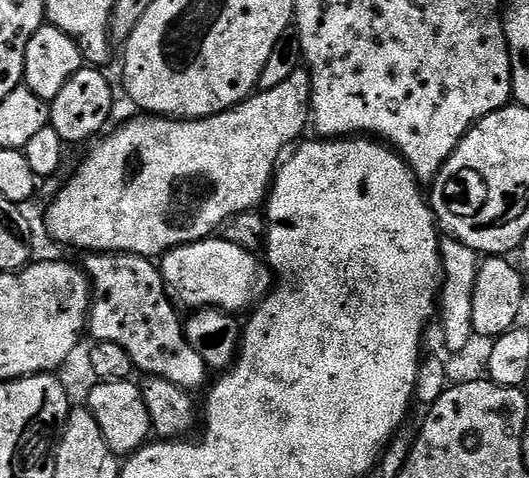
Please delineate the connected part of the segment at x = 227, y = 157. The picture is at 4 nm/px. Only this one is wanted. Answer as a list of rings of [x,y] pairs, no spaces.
[[[304,70],[292,72],[286,82],[282,82],[265,92],[253,91],[248,99],[241,100],[234,107],[213,116],[204,116],[200,120],[181,120],[167,116],[136,114],[133,120],[126,121],[117,132],[110,133],[111,131],[109,131],[103,137],[105,140],[77,166],[76,173],[68,180],[68,185],[53,198],[52,205],[49,206],[48,213],[44,216],[44,228],[58,243],[69,244],[72,248],[85,248],[83,251],[88,254],[93,252],[129,252],[135,256],[160,258],[172,248],[180,248],[184,244],[193,244],[199,240],[209,239],[215,233],[212,232],[215,228],[216,231],[221,229],[232,217],[259,209],[259,204],[261,207],[265,203],[274,179],[274,173],[278,167],[278,161],[281,159],[280,151],[287,144],[293,143],[292,145],[295,145],[305,135],[305,133],[303,134],[304,124],[306,128],[309,120],[310,81],[307,71]]]

